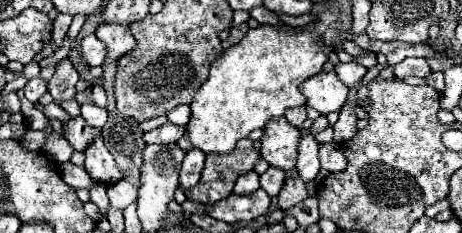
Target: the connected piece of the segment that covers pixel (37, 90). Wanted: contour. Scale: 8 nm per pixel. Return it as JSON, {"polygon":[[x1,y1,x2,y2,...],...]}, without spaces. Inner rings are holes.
{"polygon":[[37,75,37,77,33,77,33,79,27,81,27,85,23,87,23,91,25,91,25,97,27,97,31,103,37,103,39,97,41,97,43,93,47,93,47,81,43,81,43,79]]}

